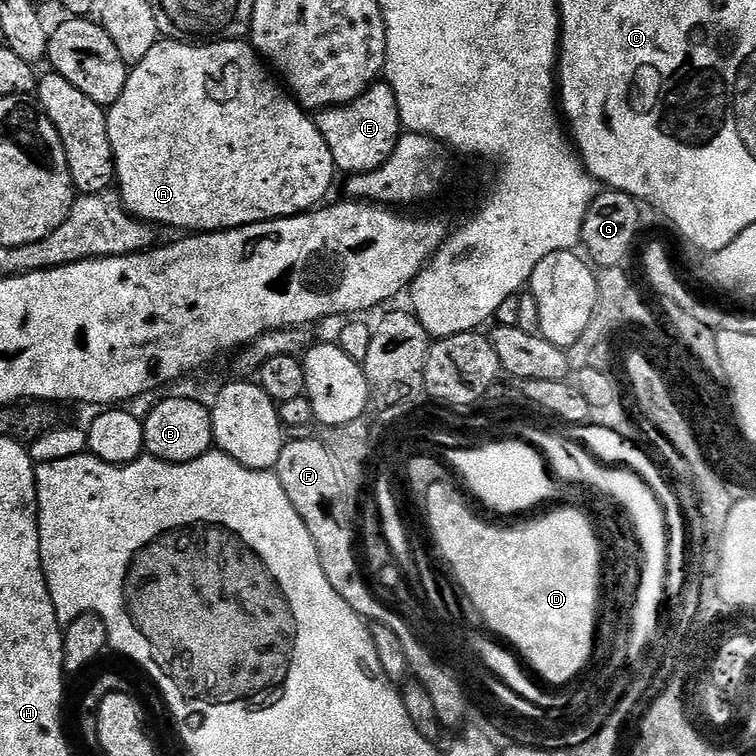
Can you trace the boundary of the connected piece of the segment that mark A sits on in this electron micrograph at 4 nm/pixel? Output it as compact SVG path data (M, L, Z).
M176 38L171 39L161 39L154 50L142 58L142 62L134 65L128 73L128 81L118 102L107 109L110 146L116 159L118 195L125 212L149 226L165 224L168 228L185 228L183 231L188 234L207 234L229 232L232 228L245 228L267 220L282 220L285 216L298 216L323 205L329 199L327 196L332 188L332 179L338 176L334 154L330 154L330 146L326 146L326 138L322 138L315 119L277 83L251 43L244 40L181 42Z

